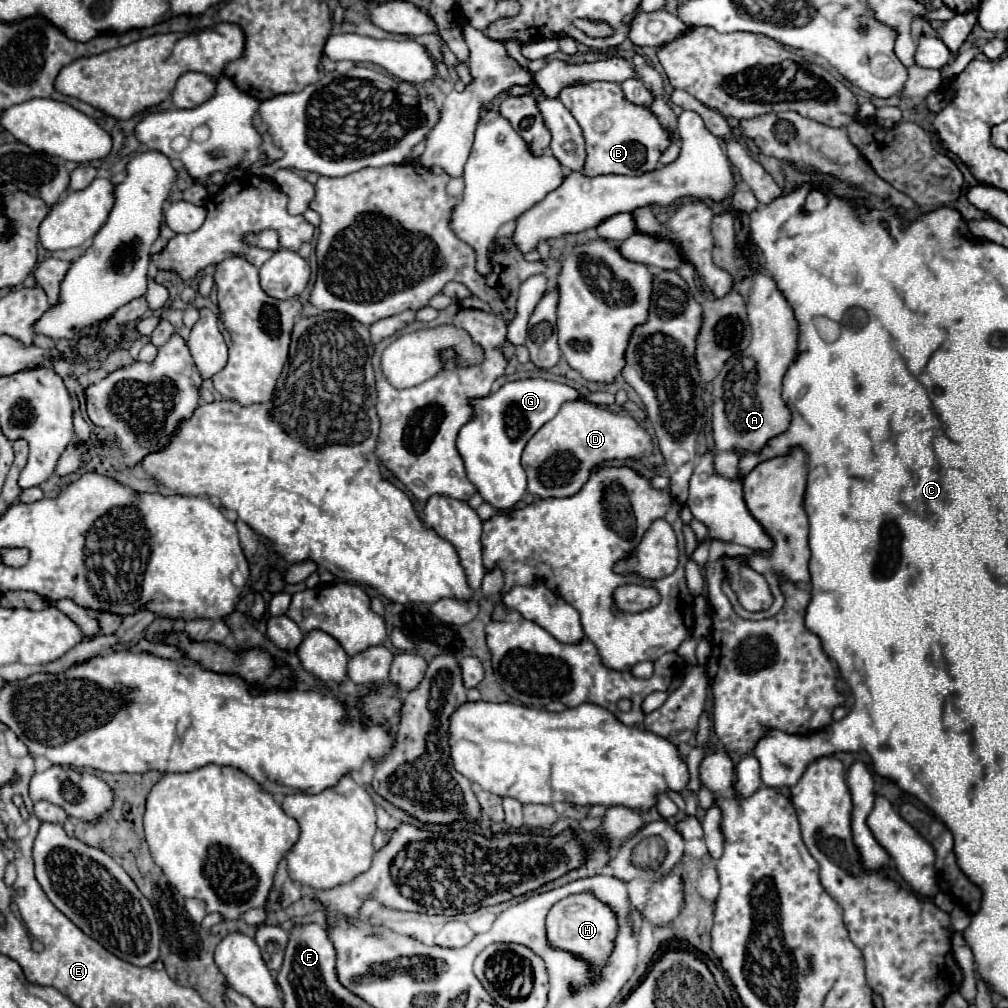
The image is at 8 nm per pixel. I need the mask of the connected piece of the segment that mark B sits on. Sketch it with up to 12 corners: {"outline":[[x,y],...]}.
{"outline":[[615,82],[569,84],[583,174],[655,170],[671,136]]}

